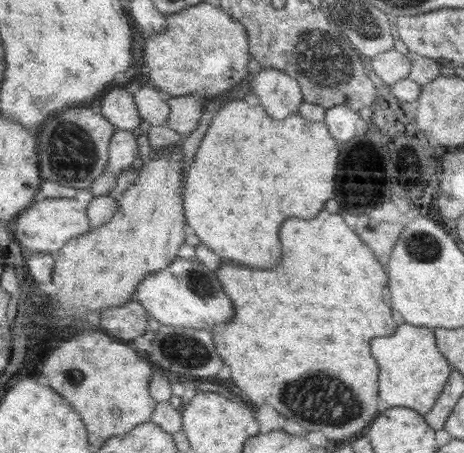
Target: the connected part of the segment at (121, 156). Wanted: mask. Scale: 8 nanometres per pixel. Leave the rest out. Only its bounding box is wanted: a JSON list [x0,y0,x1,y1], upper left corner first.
[108,129,140,176]

